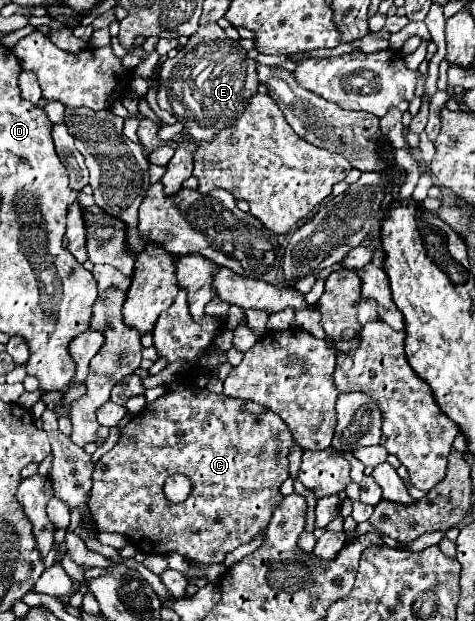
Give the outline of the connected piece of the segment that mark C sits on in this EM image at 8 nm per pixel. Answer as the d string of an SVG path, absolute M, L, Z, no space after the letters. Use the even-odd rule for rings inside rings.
M188 389L166 391L154 403L146 405L142 413L120 429L118 443L98 461L92 473L92 497L88 505L98 531L124 535L146 555L178 553L186 561L200 565L222 563L226 553L250 543L268 525L274 507L282 501L280 485L288 479L288 453L294 441L280 415L272 411L252 415L242 405L240 399L206 389L196 395ZM174 473L182 473L192 481L190 497L178 505L170 503L162 493L164 479Z

